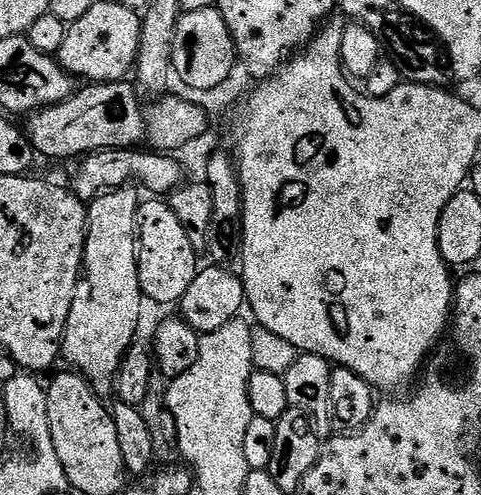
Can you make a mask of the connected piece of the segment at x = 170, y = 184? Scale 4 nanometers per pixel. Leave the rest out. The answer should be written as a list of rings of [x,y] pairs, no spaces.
[[[141,147],[104,149],[80,158],[78,165],[81,166],[74,171],[73,182],[71,182],[73,192],[76,193],[78,199],[88,203],[94,201],[96,197],[110,193],[112,189],[126,188],[130,183],[136,183],[138,186],[145,185],[146,191],[149,192],[146,194],[149,195],[168,195],[174,189],[181,188],[186,177],[184,171],[181,170],[180,163],[173,158],[176,156],[166,155],[161,151],[144,153],[143,150],[144,148]]]

